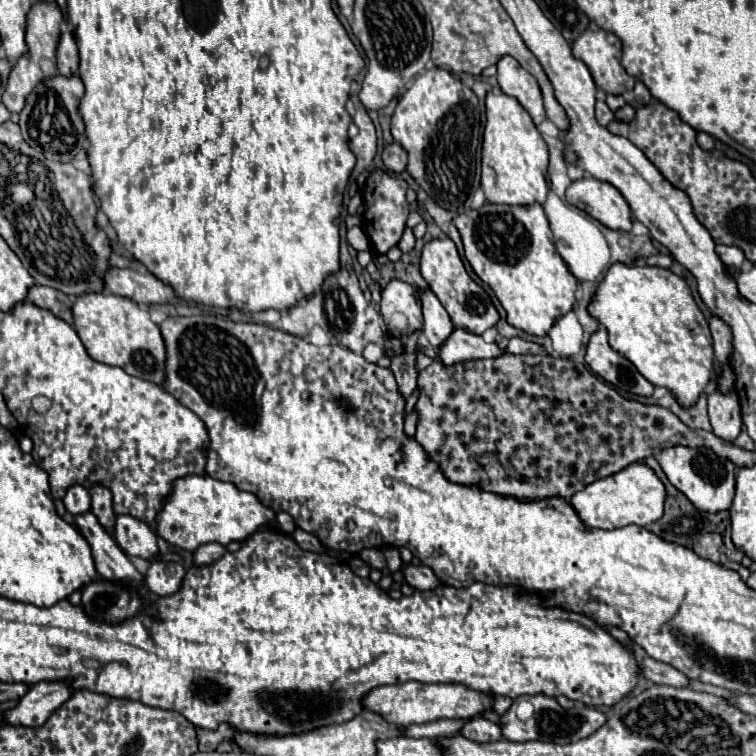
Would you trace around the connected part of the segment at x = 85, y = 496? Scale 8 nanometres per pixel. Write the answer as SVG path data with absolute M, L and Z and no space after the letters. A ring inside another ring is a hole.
M80 485L70 487L66 497L64 497L64 507L70 515L88 513L90 511L90 493L88 493L88 489L84 489Z

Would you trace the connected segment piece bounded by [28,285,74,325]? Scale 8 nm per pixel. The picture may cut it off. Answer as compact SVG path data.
M34 285L32 291L28 291L28 301L34 303L40 309L50 311L54 317L66 321L66 323L74 323L74 315L72 315L72 299L68 295L64 295L62 291L50 289L50 287L42 287L42 285Z

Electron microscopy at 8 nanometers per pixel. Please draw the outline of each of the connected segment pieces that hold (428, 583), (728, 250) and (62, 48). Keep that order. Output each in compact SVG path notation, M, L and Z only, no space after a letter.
M404 565L402 571L406 575L406 581L418 591L430 591L430 589L436 589L440 585L440 579L434 575L434 571L430 567Z
M716 245L716 253L720 255L720 259L728 265L728 267L734 267L734 269L730 269L732 273L736 273L740 267L742 267L742 263L744 263L744 251L740 249L740 247L736 247L736 245Z
M64 29L60 43L58 43L58 71L64 77L72 77L78 73L78 63L80 63L80 53L76 47L76 39L72 31Z

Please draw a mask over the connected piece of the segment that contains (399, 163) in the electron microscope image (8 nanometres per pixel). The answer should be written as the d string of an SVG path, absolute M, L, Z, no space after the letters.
M390 143L382 151L382 161L384 161L386 169L390 169L394 173L402 173L408 165L408 153L402 149L402 145Z

